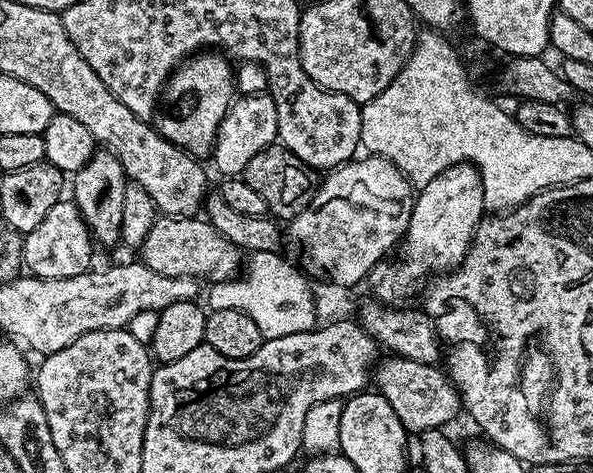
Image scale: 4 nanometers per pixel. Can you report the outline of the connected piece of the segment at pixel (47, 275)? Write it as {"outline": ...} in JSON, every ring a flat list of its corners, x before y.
{"outline":[[62,201,51,205,47,217,35,225,23,239,21,258,23,267,30,276,38,279,62,279,75,277,90,270,89,254,95,248,94,240,89,234,89,228,81,219,79,209,71,201]]}

